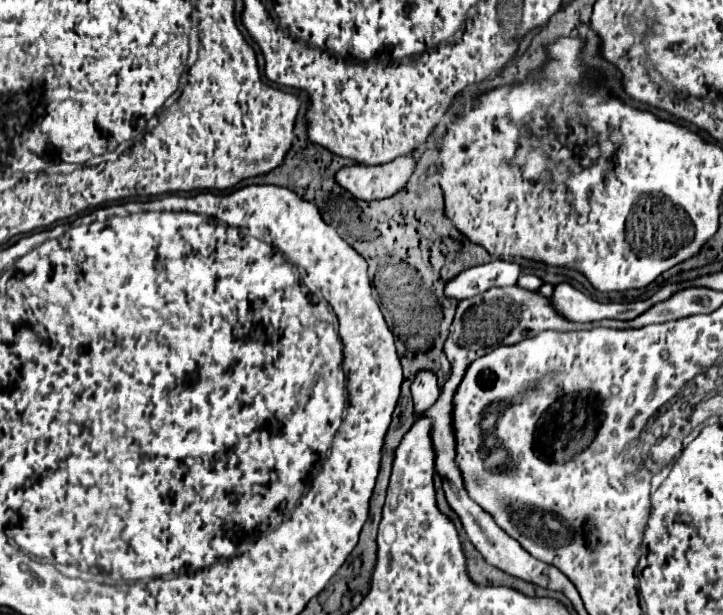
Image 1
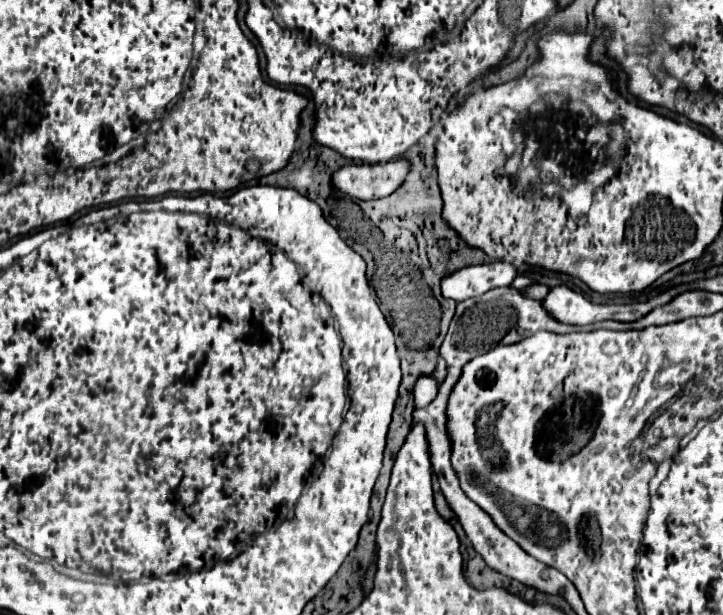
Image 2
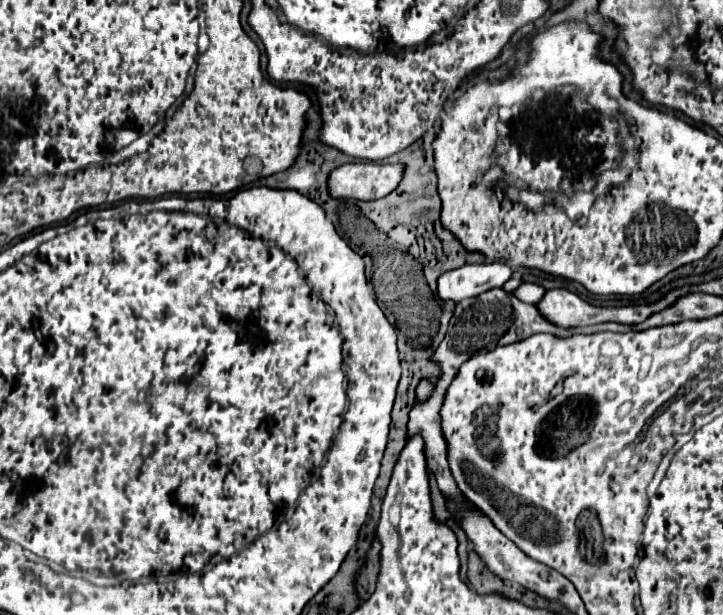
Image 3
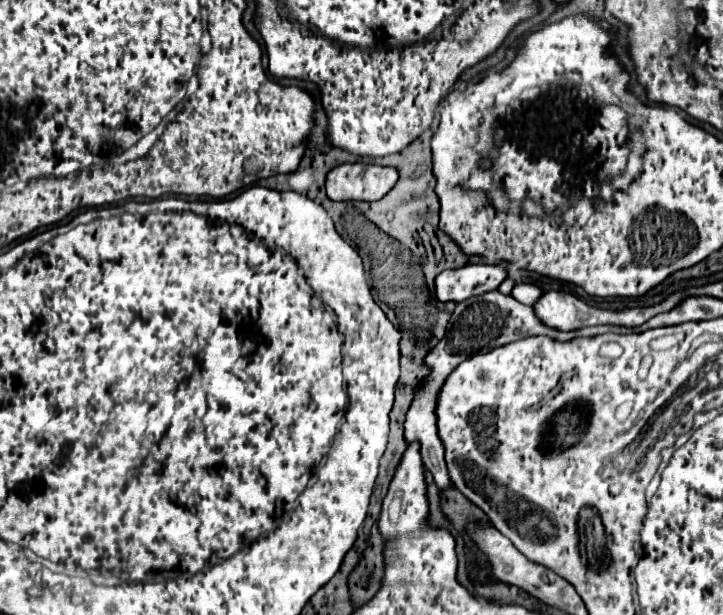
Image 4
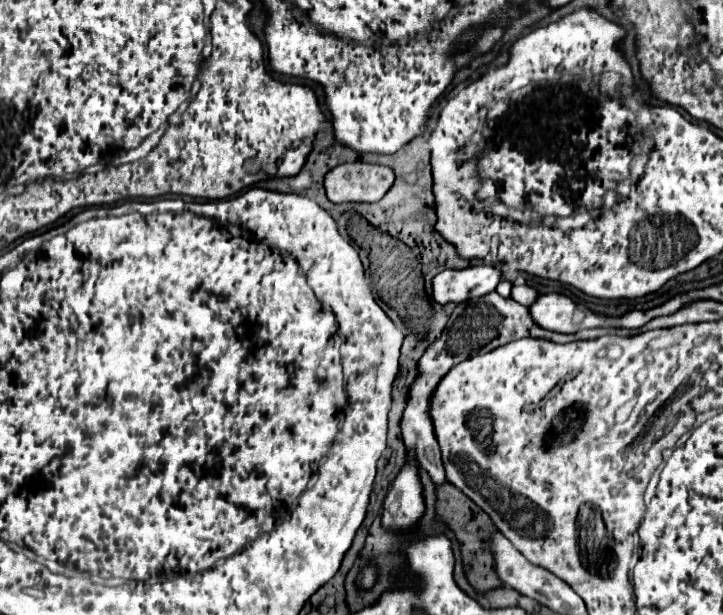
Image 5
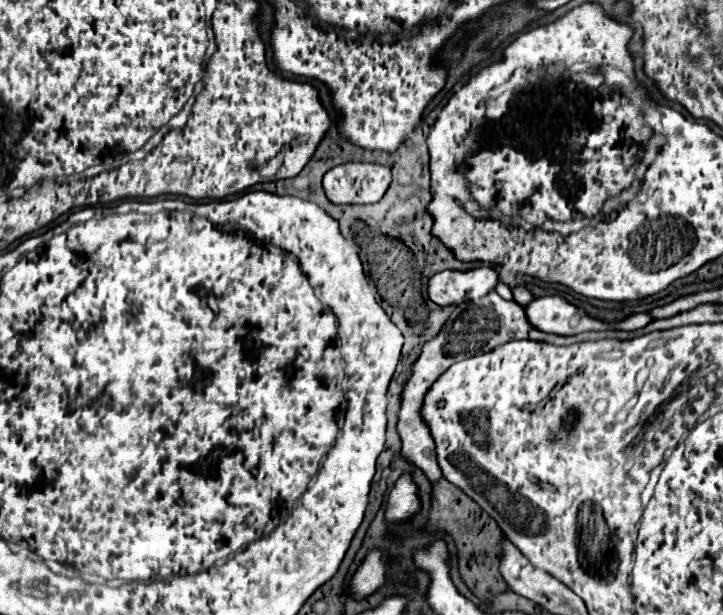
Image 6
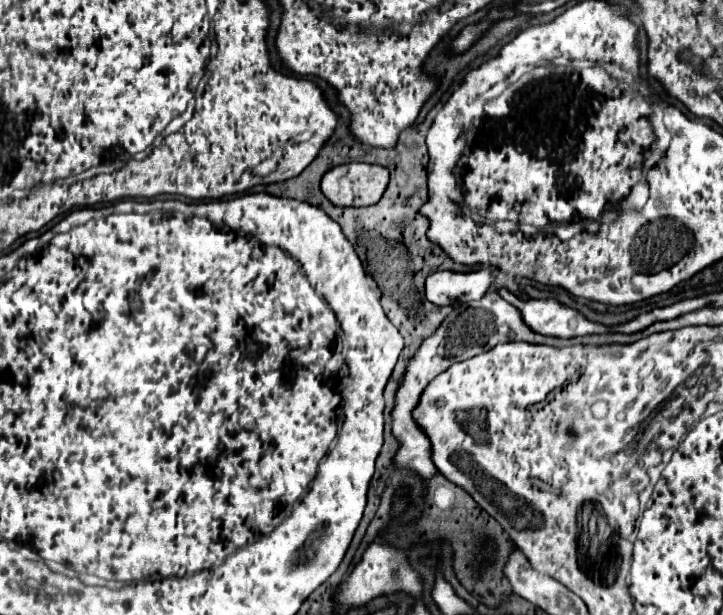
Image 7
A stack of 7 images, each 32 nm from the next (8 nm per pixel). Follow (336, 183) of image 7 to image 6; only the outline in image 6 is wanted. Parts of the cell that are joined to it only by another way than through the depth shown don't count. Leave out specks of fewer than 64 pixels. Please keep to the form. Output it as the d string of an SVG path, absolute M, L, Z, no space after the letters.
M340 164L324 174L324 192L334 204L374 204L392 182L388 166L380 164Z

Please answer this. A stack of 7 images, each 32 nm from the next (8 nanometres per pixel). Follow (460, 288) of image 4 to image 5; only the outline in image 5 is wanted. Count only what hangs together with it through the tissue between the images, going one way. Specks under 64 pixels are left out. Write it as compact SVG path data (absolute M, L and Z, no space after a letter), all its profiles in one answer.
M486 264L468 266L464 270L444 270L432 280L432 298L438 304L460 304L468 298L484 296L502 280L502 270Z

